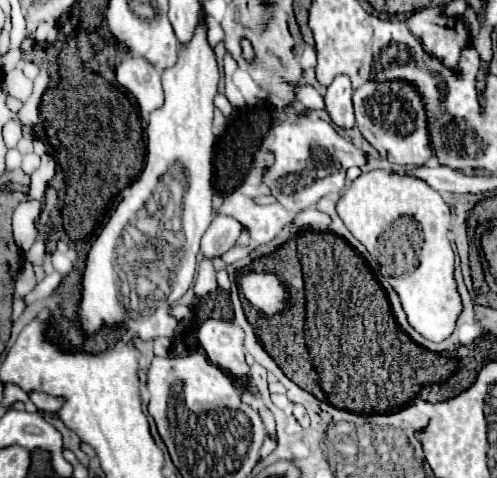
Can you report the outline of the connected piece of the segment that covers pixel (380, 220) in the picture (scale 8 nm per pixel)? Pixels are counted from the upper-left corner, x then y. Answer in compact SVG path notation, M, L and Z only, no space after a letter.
M375 169L363 173L353 181L353 187L339 199L337 213L341 215L345 227L359 239L375 261L383 261L381 275L389 281L401 299L401 307L407 315L409 325L433 343L441 343L451 337L455 323L463 311L461 295L455 281L455 253L449 239L451 209L443 201L441 193L429 187L423 179L399 173L393 169Z

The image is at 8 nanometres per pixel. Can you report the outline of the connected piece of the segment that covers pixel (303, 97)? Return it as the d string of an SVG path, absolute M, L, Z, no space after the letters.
M297 85L297 97L309 111L319 111L319 109L325 111L323 97L311 85Z

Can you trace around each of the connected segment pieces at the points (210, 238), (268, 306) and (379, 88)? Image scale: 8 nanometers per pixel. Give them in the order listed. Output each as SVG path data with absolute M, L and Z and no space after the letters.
M223 213L215 215L207 233L201 239L201 253L207 257L217 257L225 253L231 245L235 245L241 229L243 225L235 217L223 215Z
M253 271L241 273L239 287L251 305L265 315L281 313L287 305L287 289L275 275Z
M403 79L381 83L367 81L353 93L353 105L359 131L381 153L381 159L387 159L393 165L413 167L423 165L431 157L435 157L429 137L429 119L425 103L413 83Z

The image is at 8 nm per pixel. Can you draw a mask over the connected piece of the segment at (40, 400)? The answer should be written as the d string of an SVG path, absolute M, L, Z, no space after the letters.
M29 393L29 399L37 405L39 411L43 413L53 413L53 411L59 411L61 405L63 405L63 399L55 399L55 397L49 397L49 395L43 395L43 393Z

